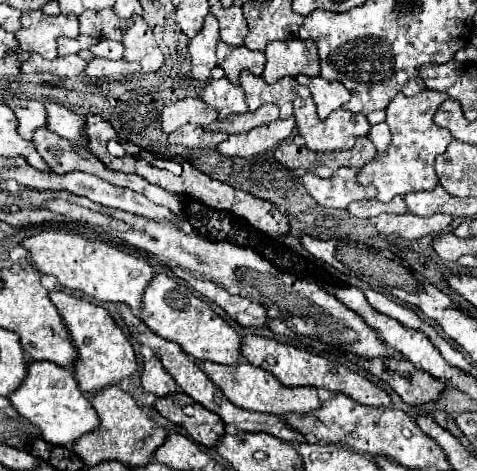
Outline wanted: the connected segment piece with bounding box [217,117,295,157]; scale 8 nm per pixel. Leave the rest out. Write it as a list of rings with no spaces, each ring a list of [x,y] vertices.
[[[277,119],[269,125],[259,125],[251,129],[249,133],[239,133],[239,135],[229,135],[223,143],[217,145],[221,155],[227,157],[253,157],[259,153],[265,153],[279,141],[287,139],[295,127],[295,119]]]

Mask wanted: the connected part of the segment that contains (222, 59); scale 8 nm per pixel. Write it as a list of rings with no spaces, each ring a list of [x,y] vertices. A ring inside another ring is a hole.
[[[219,41],[217,45],[217,59],[219,59],[219,67],[225,71],[225,77],[231,83],[239,83],[239,73],[243,69],[251,71],[253,75],[261,75],[265,65],[263,53],[251,51],[247,47],[229,47],[223,41]]]

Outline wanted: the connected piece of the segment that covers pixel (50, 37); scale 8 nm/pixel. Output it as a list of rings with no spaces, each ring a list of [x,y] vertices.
[[[25,11],[21,17],[21,29],[15,33],[21,51],[37,53],[45,59],[57,57],[57,37],[79,35],[79,25],[75,15],[57,15],[51,17],[43,11]]]

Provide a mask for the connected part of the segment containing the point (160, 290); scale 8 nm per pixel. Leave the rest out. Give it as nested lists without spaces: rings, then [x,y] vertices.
[[[157,275],[149,283],[143,295],[141,321],[145,321],[145,325],[159,337],[179,343],[183,351],[197,361],[235,365],[241,357],[241,335],[225,319],[221,319],[203,299],[193,295],[187,285],[167,275]]]

